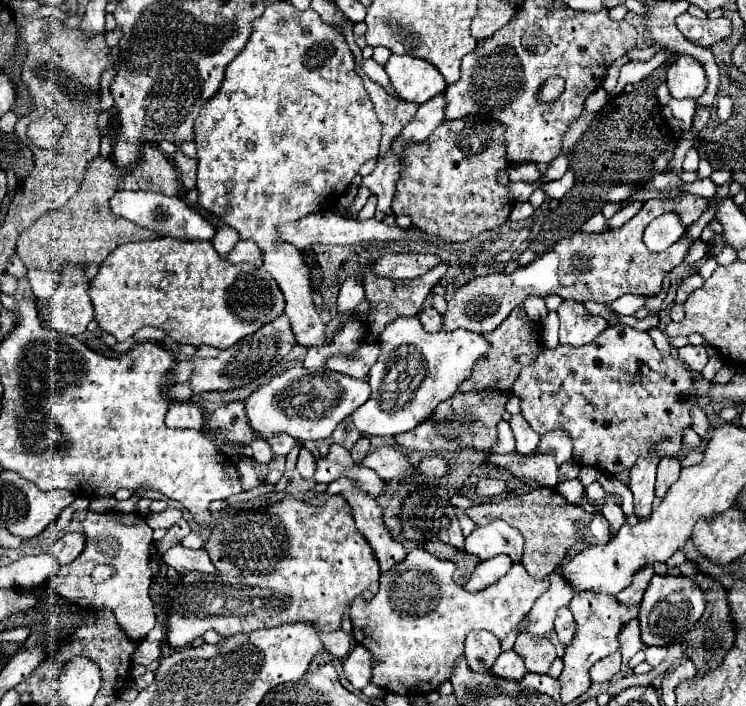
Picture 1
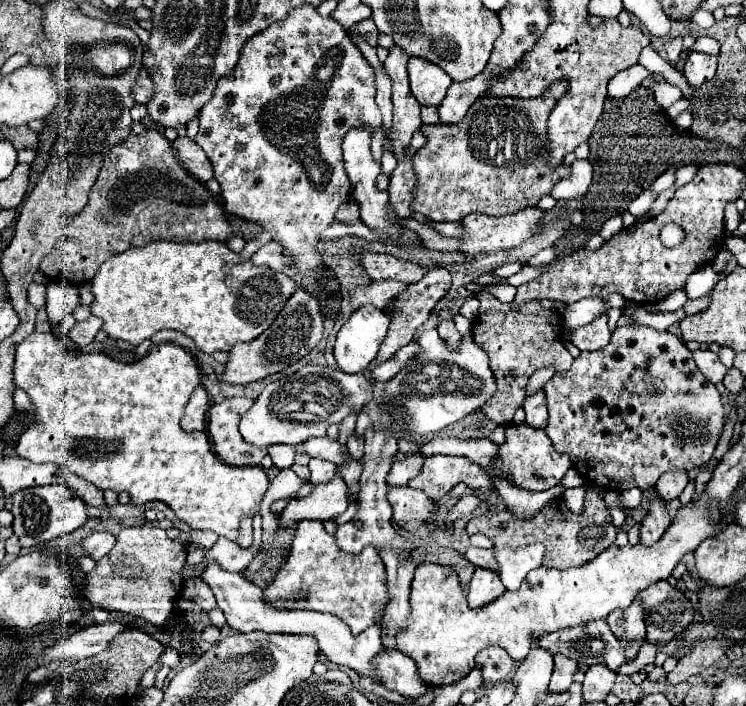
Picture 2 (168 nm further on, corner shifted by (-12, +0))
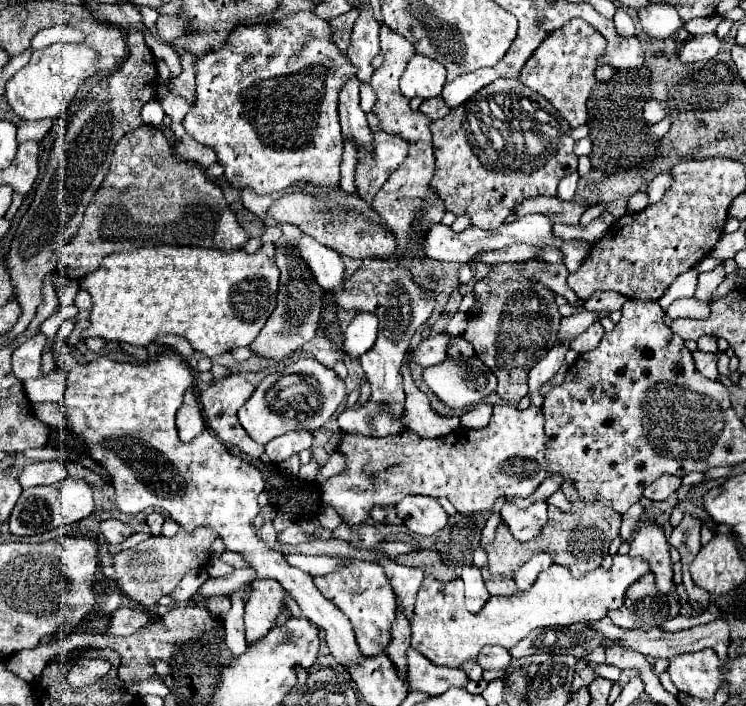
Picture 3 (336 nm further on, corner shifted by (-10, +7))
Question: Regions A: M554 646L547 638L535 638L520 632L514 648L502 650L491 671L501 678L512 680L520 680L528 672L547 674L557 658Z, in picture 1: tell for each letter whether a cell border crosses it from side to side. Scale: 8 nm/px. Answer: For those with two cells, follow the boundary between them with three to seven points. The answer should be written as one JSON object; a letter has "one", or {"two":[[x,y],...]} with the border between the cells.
{"A":{"two":[[514,648],[523,659],[524,666],[529,671]]}}

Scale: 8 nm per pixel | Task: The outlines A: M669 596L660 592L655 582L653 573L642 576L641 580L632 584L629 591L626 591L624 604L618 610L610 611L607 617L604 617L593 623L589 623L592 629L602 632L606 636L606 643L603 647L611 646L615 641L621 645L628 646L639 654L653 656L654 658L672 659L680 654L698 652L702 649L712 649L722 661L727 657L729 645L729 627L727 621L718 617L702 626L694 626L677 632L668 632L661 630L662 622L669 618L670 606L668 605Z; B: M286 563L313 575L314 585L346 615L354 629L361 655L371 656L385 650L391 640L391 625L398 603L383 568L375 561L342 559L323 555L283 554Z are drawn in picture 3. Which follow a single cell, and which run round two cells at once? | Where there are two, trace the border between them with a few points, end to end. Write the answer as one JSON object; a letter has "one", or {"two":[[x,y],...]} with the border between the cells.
{"A":{"two":[[608,615],[619,627],[625,629],[647,631],[652,627],[659,627]]},"B":{"two":[[345,559],[336,569],[325,574],[313,575]]}}

